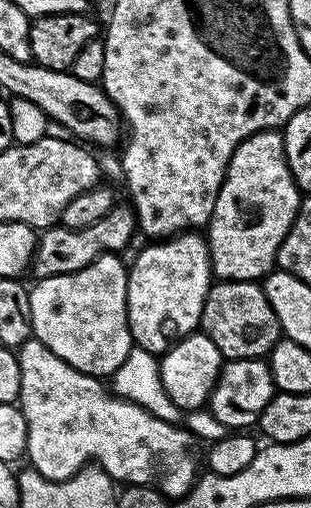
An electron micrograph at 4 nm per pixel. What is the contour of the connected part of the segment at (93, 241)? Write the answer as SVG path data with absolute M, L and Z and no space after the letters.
M114 204L111 212L103 216L103 220L90 224L87 228L67 228L54 224L47 230L40 231L37 247L33 253L31 274L34 279L51 276L67 276L71 272L79 272L87 268L101 254L117 254L129 243L135 233L135 215L132 205Z

